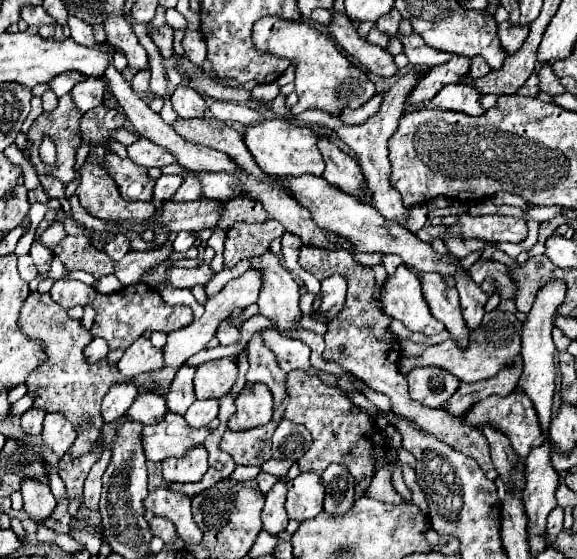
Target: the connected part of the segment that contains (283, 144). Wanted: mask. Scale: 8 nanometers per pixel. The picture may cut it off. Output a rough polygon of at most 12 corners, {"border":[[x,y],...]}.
{"border":[[262,120],[244,144],[270,176],[322,176],[318,136]]}

